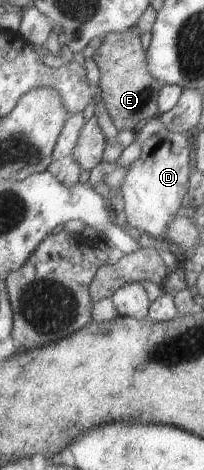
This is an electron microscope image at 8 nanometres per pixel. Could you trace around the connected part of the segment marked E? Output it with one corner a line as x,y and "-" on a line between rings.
136,25
126,32
113,32
104,38
102,46
94,54
95,62
101,71
100,87
103,91
103,102
116,126
120,130
130,130
134,133
146,123
162,114
160,108
160,94
164,83
158,80
149,67
149,49
144,48
142,44
142,28

